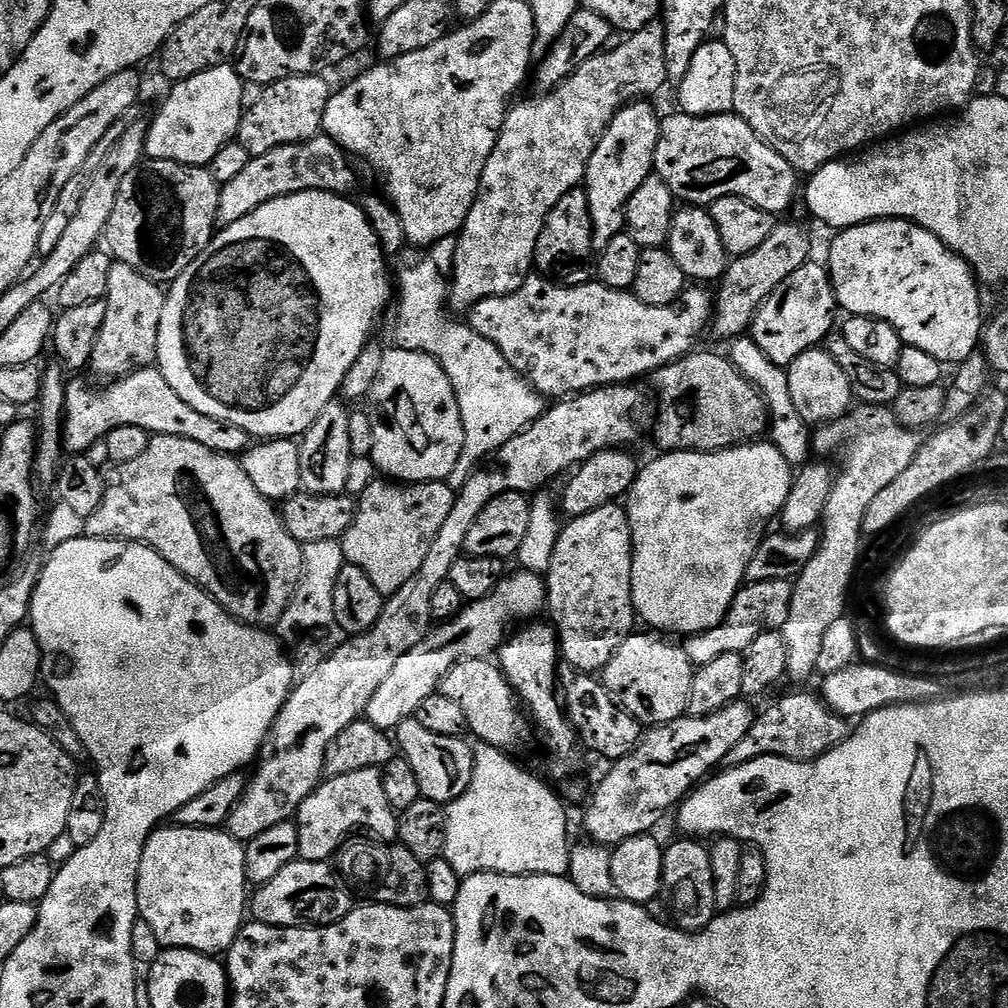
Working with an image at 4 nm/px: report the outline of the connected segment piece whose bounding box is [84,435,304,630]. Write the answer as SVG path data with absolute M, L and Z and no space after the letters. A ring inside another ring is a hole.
M153 435L146 454L134 462L107 469L102 506L84 521L84 531L97 540L129 540L153 548L193 584L213 596L242 624L271 629L281 618L304 576L304 549L286 530L281 513L250 482L237 457L224 456L198 442Z

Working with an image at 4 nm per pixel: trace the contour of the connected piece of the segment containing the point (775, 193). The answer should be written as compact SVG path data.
M729 114L726 116L676 116L665 115L660 121L660 137L656 147L656 163L654 165L655 175L672 191L677 201L688 206L711 206L718 198L737 196L762 210L773 214L781 214L792 204L792 199L797 199L796 169L782 158L768 145L765 140L760 139L758 133L747 124L742 117Z

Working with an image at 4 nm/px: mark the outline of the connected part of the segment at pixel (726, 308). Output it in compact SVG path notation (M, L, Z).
M777 223L776 229L754 250L745 256L735 257L729 263L727 272L719 281L714 292L714 311L710 325L711 335L716 335L720 340L735 341L743 337L751 329L752 319L756 316L756 311L770 298L770 294L776 288L794 274L802 265L809 263L812 252L812 244L808 241L808 236L796 224Z

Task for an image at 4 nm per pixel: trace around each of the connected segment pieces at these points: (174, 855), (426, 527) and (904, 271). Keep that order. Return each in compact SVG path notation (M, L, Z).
M161 826L146 842L136 879L136 910L139 919L154 926L161 949L189 948L209 954L227 953L246 923L250 885L246 874L244 844L220 828Z
M384 478L373 479L356 500L356 517L344 535L345 561L358 566L358 570L366 570L370 582L374 582L374 590L378 590L381 596L393 596L410 582L410 578L414 578L414 574L418 574L418 570L422 570L422 562L426 562L426 554L430 554L430 546L434 546L434 538L438 538L438 530L442 530L450 510L454 510L455 501L456 492L447 482L403 484Z
M872 220L868 224L859 224L853 228L843 229L837 236L840 237L828 248L826 267L832 278L832 289L836 295L836 303L843 311L845 308L845 313L854 316L869 316L894 326L894 330L907 347L926 350L926 354L934 354L934 358L938 358L940 363L945 366L959 366L965 360L977 355L982 344L982 333L986 327L986 315L984 316L983 310L980 309L980 291L982 288L972 271L972 267L959 254L950 251L934 233L927 232L922 226L913 224L911 220Z

